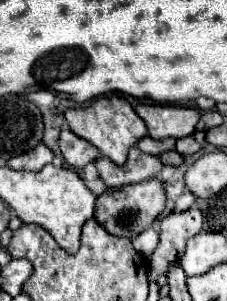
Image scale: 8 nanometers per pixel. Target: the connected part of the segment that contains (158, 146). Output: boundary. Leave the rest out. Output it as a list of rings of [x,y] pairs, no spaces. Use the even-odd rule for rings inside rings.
[[[146,135],[138,141],[136,147],[140,147],[144,153],[150,153],[150,155],[162,155],[166,151],[172,151],[174,145],[176,145],[176,139],[160,139],[158,141],[158,139],[152,139]]]

